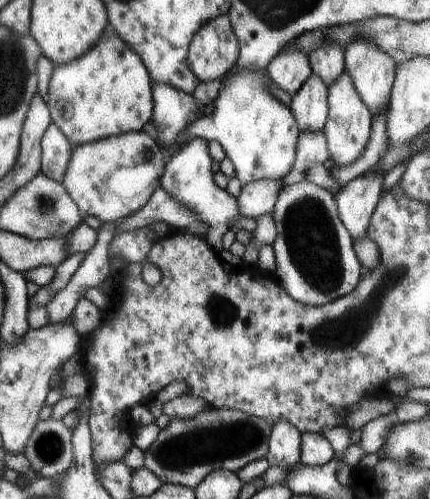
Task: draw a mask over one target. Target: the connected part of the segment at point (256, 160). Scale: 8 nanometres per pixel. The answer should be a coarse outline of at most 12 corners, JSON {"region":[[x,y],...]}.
{"region":[[267,69],[229,70],[182,141],[216,140],[241,185],[296,163],[300,129]]}

